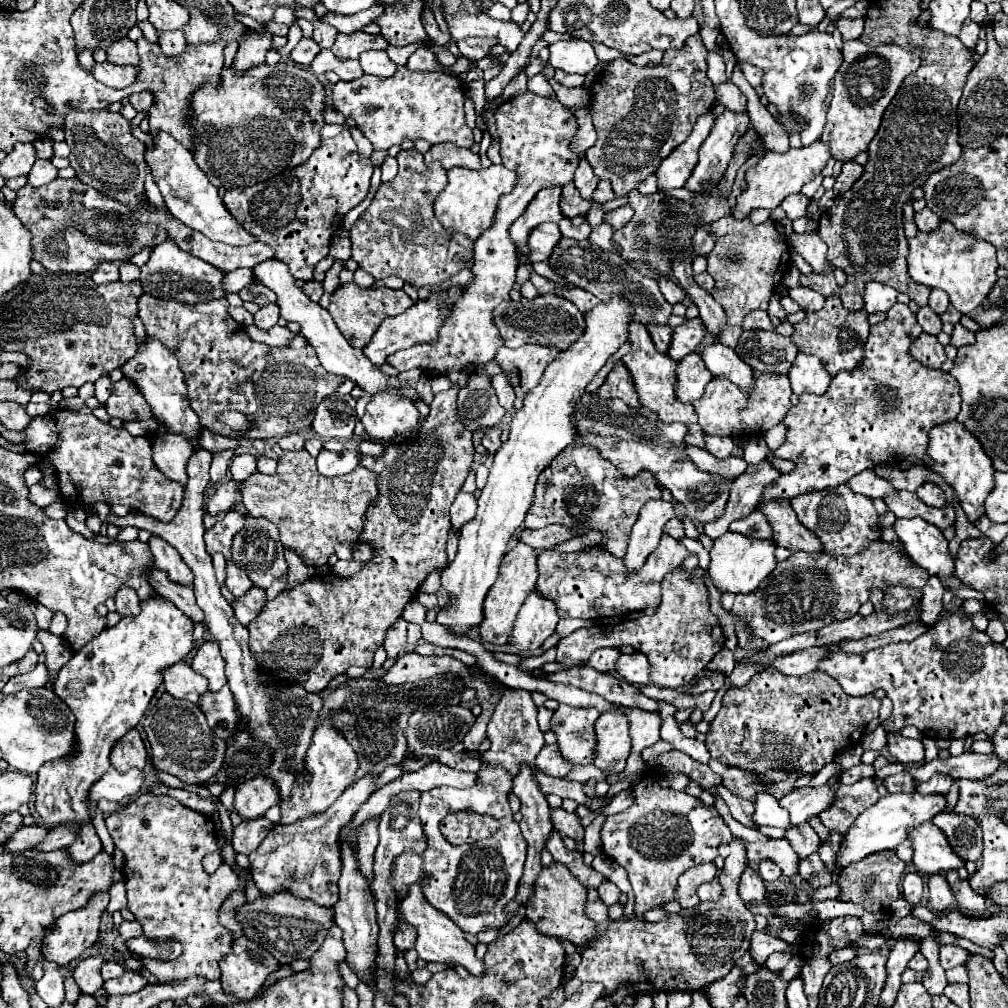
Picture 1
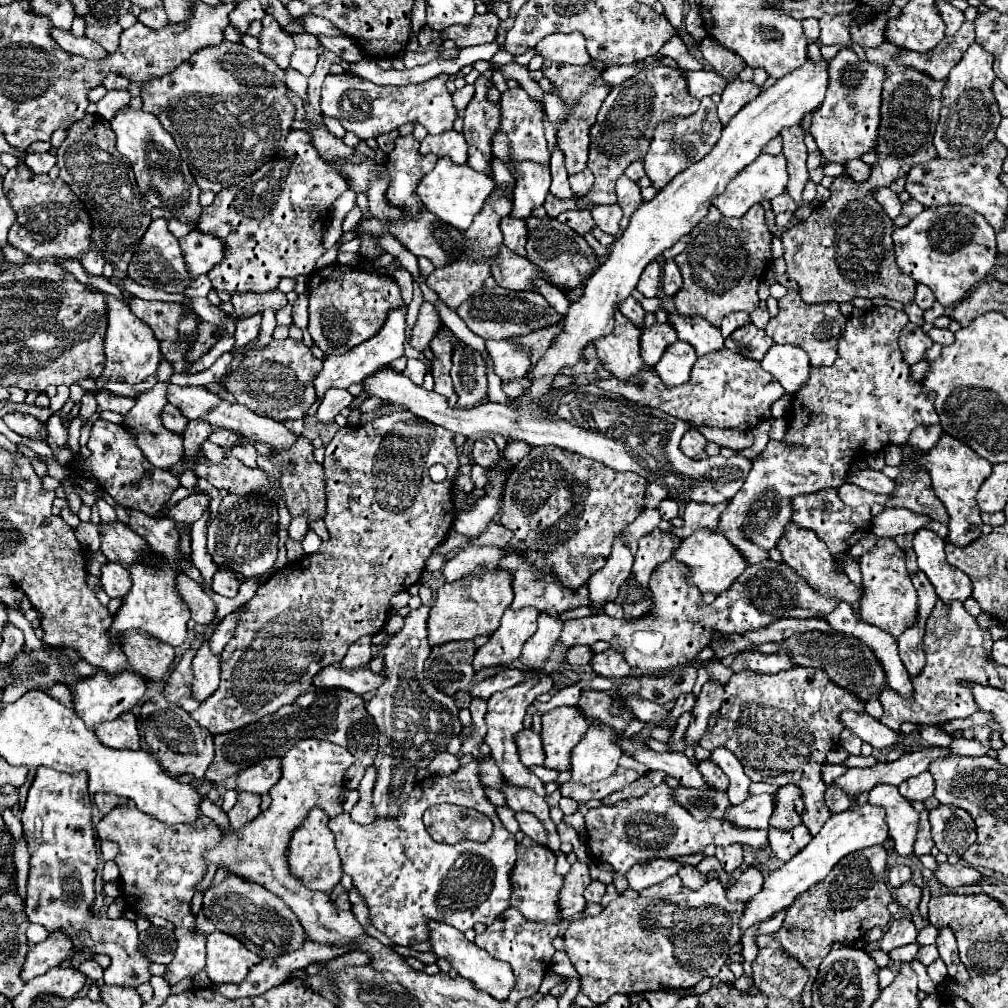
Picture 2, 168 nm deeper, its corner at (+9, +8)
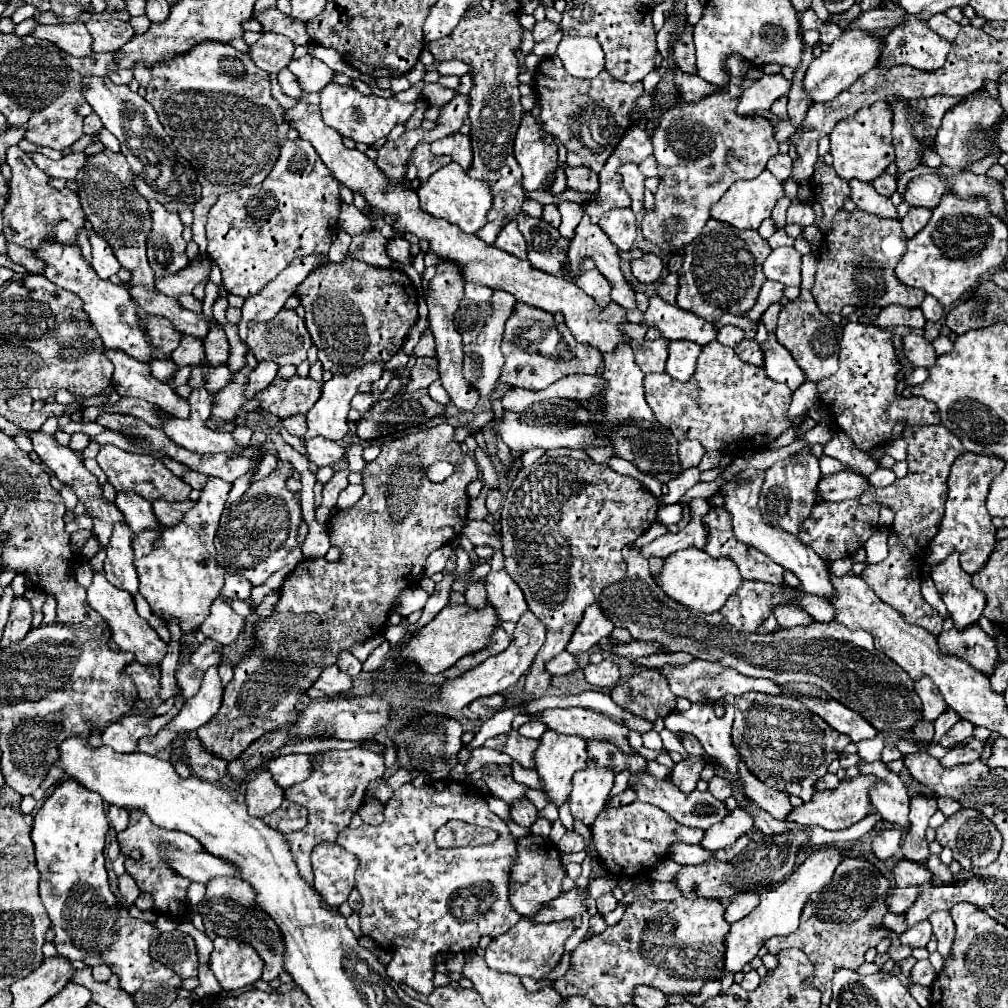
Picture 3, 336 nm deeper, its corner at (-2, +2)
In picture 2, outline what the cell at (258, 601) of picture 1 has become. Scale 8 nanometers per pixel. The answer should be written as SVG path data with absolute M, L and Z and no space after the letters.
M217 569L217 573L213 575L213 591L217 591L219 595L225 595L225 597L235 597L237 595L237 589L239 589L239 579L237 579L237 573L231 571L231 569Z

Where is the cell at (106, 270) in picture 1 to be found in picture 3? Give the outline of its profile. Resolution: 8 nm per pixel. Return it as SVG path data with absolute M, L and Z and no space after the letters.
M90 235L90 243L92 243L92 269L102 279L108 279L110 275L118 273L120 263L114 257L112 249L108 247L108 243L102 237L98 237L98 235Z

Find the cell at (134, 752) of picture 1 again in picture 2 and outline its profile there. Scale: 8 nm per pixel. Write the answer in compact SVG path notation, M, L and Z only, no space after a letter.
M123 713L113 721L99 723L95 727L97 737L101 737L101 743L113 747L113 749L139 749L139 731L137 731L137 719L133 713Z

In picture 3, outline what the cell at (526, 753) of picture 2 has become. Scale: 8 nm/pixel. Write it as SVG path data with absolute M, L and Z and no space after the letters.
M508 731L504 735L488 739L484 745L492 747L492 749L498 749L502 753L508 753L522 767L534 769L534 751L538 749L540 743L538 743L538 739L522 737L518 731Z

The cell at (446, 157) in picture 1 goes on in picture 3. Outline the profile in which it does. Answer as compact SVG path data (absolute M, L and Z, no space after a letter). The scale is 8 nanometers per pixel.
M452 133L444 139L434 141L432 143L432 153L436 157L440 157L440 155L452 157L452 161L460 163L460 167L466 169L466 171L472 165L472 143L470 143L470 137L462 135L462 133Z

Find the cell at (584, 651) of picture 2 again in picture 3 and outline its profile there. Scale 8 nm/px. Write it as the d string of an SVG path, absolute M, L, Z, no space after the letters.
M564 651L564 653L556 655L554 659L550 659L546 669L550 675L566 675L566 673L578 671L580 665L578 665L578 657L572 657L568 651Z

